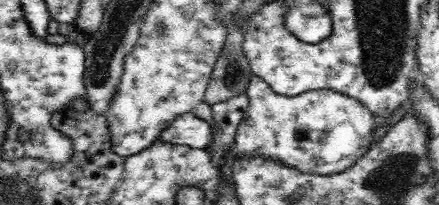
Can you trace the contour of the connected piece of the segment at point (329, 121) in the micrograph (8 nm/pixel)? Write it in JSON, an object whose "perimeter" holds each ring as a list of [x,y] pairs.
{"perimeter":[[[256,75],[245,92],[248,109],[235,135],[234,152],[238,156],[262,156],[302,172],[330,175],[354,165],[372,145],[377,119],[348,95],[324,88],[288,97],[274,92]]]}

